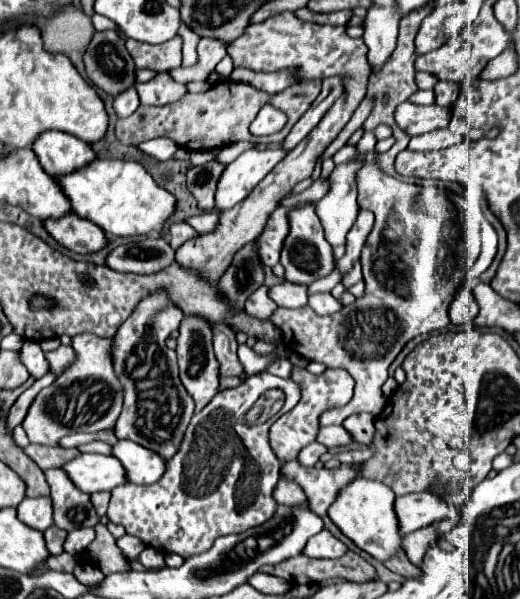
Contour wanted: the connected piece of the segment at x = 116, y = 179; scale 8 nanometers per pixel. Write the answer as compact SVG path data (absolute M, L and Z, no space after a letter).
M97 159L77 173L57 179L65 195L71 199L73 211L99 225L105 233L117 237L159 235L165 223L175 215L175 197L167 189L155 185L153 177L137 161Z

